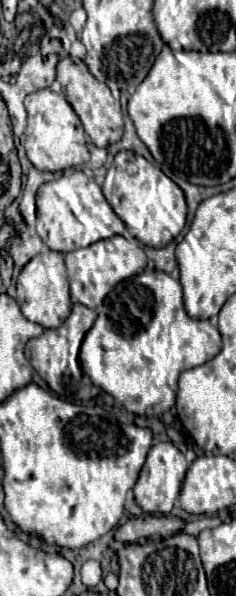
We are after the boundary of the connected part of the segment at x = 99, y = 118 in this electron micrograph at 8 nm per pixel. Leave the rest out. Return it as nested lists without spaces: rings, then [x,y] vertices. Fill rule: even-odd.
[[[64,57],[58,63],[58,77],[56,79],[62,85],[62,93],[66,95],[68,103],[72,105],[72,109],[80,117],[80,121],[84,125],[84,131],[90,135],[90,139],[96,147],[104,149],[104,147],[108,147],[108,145],[122,139],[124,119],[122,119],[120,101],[116,101],[112,97],[106,83],[100,83],[98,79],[92,77],[92,73],[88,71],[88,67],[82,61],[74,61],[72,57]]]

